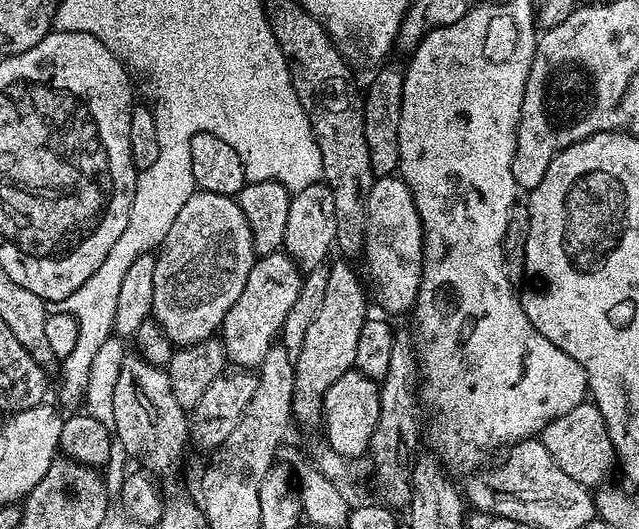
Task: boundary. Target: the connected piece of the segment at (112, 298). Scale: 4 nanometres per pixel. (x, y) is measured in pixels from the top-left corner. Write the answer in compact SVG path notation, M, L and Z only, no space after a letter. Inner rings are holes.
M144 170L138 171L133 208L129 208L127 230L121 234L121 240L117 240L113 248L109 248L109 256L105 256L101 268L97 268L97 272L93 272L93 276L89 276L89 280L85 280L85 284L77 288L77 292L73 292L61 303L62 309L75 317L75 322L79 325L79 335L73 352L69 352L69 356L61 359L63 371L59 374L60 403L58 402L58 405L60 407L82 407L79 405L82 404L83 397L86 396L87 389L91 386L91 369L95 366L95 357L102 352L107 337L112 337L115 328L117 296L121 293L121 280L125 280L125 272L129 272L137 256L152 253L163 245L169 228L173 228L173 220L177 220L180 201L179 186L167 188L167 184L153 182Z

